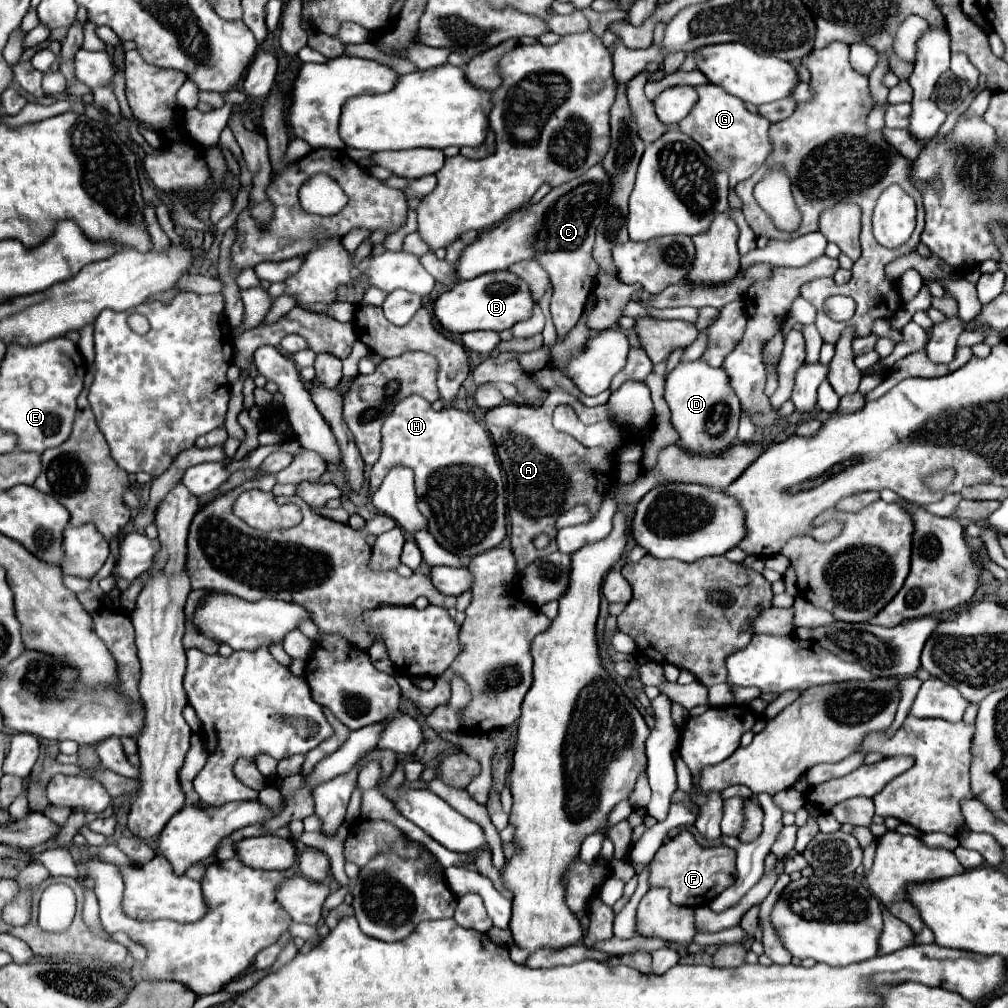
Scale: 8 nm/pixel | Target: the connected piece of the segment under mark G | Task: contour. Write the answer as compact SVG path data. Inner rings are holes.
M714 84L698 86L698 104L692 108L690 116L680 122L680 130L686 132L690 138L694 138L704 152L724 170L728 172L730 184L728 188L732 190L738 182L748 180L770 156L772 152L772 142L768 136L770 122L762 118L760 114L752 114L746 110L744 102L722 88Z

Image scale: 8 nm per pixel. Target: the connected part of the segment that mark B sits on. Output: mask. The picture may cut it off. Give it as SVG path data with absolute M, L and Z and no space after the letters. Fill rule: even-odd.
M504 270L488 272L472 280L460 280L452 290L444 292L436 300L434 314L446 330L462 334L478 328L512 328L516 322L530 318L534 306L536 302L528 284L520 280L516 274Z

